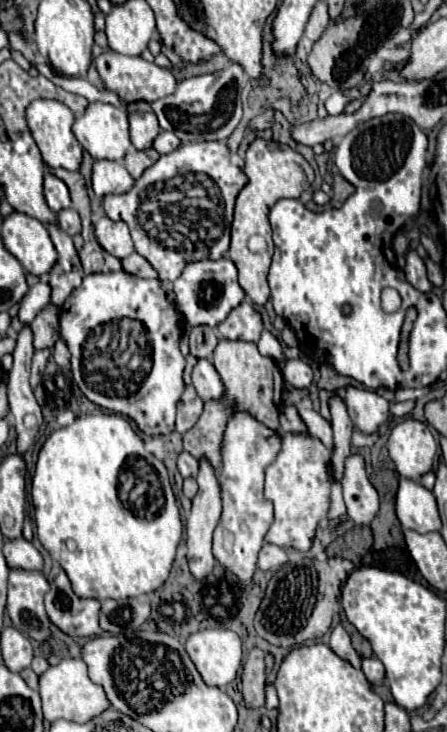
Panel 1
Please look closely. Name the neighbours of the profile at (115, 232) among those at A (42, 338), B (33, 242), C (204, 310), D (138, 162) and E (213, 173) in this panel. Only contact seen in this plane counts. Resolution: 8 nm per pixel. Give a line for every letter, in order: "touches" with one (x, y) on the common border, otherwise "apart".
A: apart
B: apart
C: apart
D: apart
E: touches (128, 228)

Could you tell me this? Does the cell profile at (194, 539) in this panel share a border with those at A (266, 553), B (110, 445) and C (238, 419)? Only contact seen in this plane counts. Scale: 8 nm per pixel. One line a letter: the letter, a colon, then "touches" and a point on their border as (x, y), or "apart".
A: apart
B: touches (184, 528)
C: touches (219, 518)

